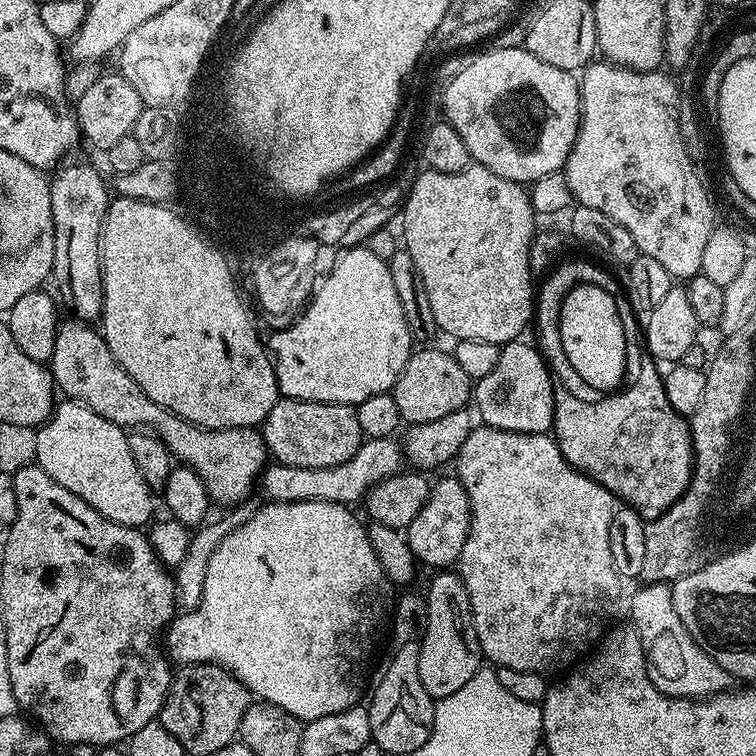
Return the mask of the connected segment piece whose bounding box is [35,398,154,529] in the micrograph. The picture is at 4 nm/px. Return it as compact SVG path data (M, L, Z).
M64 398L61 401L53 407L48 421L35 429L35 463L50 474L58 486L66 486L70 494L78 494L82 502L94 506L98 514L119 524L143 529L153 519L154 492L130 454L128 432L76 400Z

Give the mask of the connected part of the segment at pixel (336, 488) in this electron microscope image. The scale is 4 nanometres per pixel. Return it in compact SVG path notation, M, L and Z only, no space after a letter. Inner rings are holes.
M393 438L365 439L354 457L332 467L290 467L271 463L260 479L265 499L278 501L332 501L345 506L359 503L377 482L398 472L403 465L403 449Z

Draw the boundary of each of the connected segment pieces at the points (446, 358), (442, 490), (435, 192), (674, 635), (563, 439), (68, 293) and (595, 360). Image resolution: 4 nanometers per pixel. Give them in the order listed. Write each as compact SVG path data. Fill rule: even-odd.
M424 346L421 350L413 351L412 357L408 359L406 362L406 366L402 370L402 374L396 380L395 386L392 387L392 397L394 398L394 402L398 402L398 414L400 415L401 421L405 425L409 424L421 424L422 422L434 422L434 418L443 418L446 414L454 414L454 410L458 410L459 408L465 407L469 403L470 397L474 392L474 384L473 381L469 380L468 375L462 371L462 366L458 366L458 362L456 361L455 355L451 351L443 352L440 348L428 348L432 346Z
M448 474L440 481L433 483L428 490L428 497L418 510L418 518L410 522L406 530L408 545L421 565L429 564L432 570L448 570L459 561L462 546L466 546L466 538L470 530L470 502L462 482L455 475Z
M473 163L461 172L434 172L424 170L424 173L408 188L406 199L402 204L402 219L404 221L403 247L414 258L414 266L418 266L418 274L422 278L422 286L426 290L426 298L430 298L430 310L434 310L436 327L441 333L449 332L456 340L466 338L478 338L478 342L494 342L505 345L515 341L516 336L523 330L534 316L534 277L530 268L530 250L533 236L538 231L538 214L532 208L532 197L529 189L523 184L515 184L512 180L502 178L490 170L483 168L481 164Z
M644 584L632 596L632 620L636 639L644 647L644 659L648 661L648 677L654 686L665 696L679 696L686 700L717 696L719 692L729 691L733 687L734 678L702 646L696 644L696 639L682 626L682 618L678 618L678 610L674 610L674 598L668 584Z
M570 390L560 392L560 404L552 401L551 431L560 452L573 468L597 480L617 501L635 508L645 522L657 520L678 502L692 477L692 431L680 428L684 417L678 412L668 412L664 404L628 404L628 412L588 412L590 402L582 398L568 400L568 393ZM636 408L648 408L648 428L644 428L644 412L636 412Z
M64 162L55 169L51 177L50 198L54 214L54 266L52 276L60 287L66 303L72 307L71 315L77 320L96 322L101 319L104 310L104 267L100 264L100 238L104 235L104 219L108 213L110 195L100 172L92 164L68 164Z
M574 284L558 304L559 351L570 358L570 366L578 370L578 375L601 394L619 389L625 383L628 371L626 321L620 317L620 308L608 291L603 284Z

